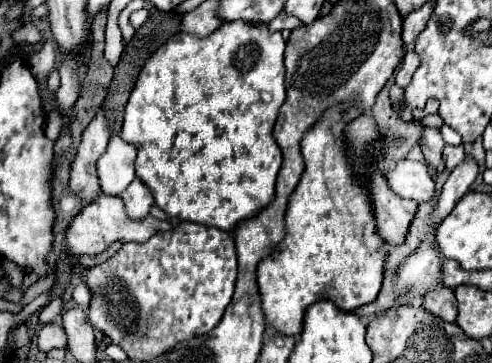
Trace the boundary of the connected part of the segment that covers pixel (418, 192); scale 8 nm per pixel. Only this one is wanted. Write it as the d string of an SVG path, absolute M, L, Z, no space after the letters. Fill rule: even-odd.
M401 159L393 171L385 173L389 187L399 195L415 201L429 201L435 197L435 179L427 163Z

